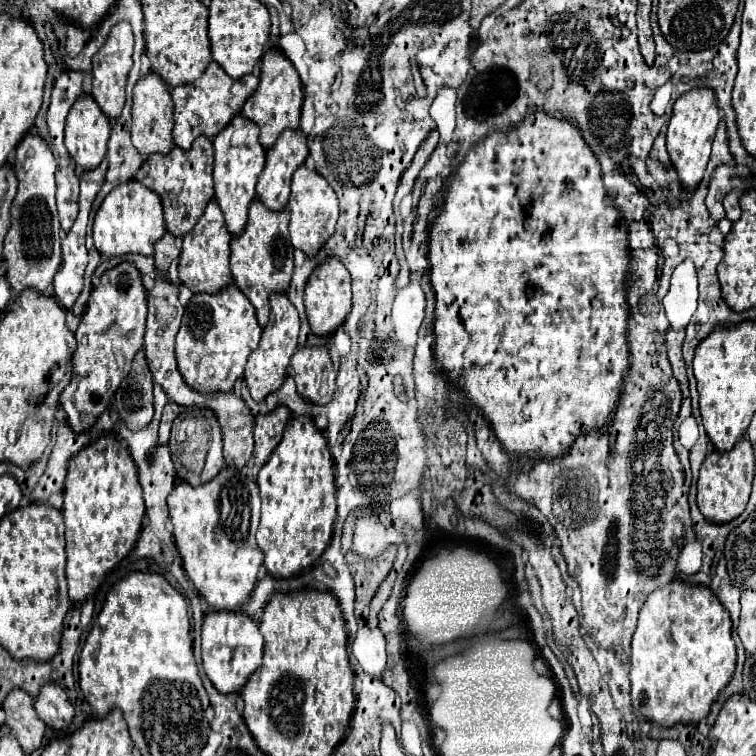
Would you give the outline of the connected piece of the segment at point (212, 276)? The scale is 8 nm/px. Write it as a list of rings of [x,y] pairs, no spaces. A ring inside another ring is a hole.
[[[211,200],[209,206],[205,208],[205,214],[195,224],[195,228],[189,234],[185,234],[183,252],[179,256],[179,278],[193,294],[199,294],[199,292],[215,294],[233,282],[233,276],[229,270],[229,256],[231,256],[229,242],[231,240],[233,236],[227,232],[223,212],[219,204]]]

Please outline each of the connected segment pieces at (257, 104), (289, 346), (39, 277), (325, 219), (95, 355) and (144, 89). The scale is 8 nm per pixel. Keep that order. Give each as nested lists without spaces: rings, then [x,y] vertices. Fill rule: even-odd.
[[[269,48],[261,60],[261,76],[259,76],[259,86],[251,98],[247,98],[241,114],[255,122],[261,130],[259,142],[263,148],[271,148],[279,134],[283,130],[297,130],[299,128],[299,116],[301,116],[301,106],[303,106],[303,86],[301,78],[295,70],[295,66],[283,56],[281,50]]]
[[[271,294],[271,316],[269,316],[269,324],[265,326],[263,334],[261,334],[261,342],[257,346],[257,350],[253,350],[253,354],[247,360],[247,368],[245,368],[245,382],[249,386],[251,398],[255,402],[263,402],[269,394],[277,392],[289,372],[289,362],[291,356],[297,352],[297,336],[299,336],[299,314],[295,310],[295,306],[289,302],[289,298],[285,294]]]
[[[33,132],[21,140],[15,150],[15,158],[19,190],[11,206],[13,224],[5,236],[5,276],[17,294],[23,292],[23,288],[35,288],[37,292],[45,294],[51,288],[53,276],[61,266],[61,226],[55,208],[57,162],[47,142]]]
[[[301,166],[293,174],[291,198],[289,198],[287,210],[291,214],[291,220],[289,220],[291,244],[295,246],[295,250],[301,250],[305,256],[313,258],[335,232],[335,224],[339,218],[337,194],[333,192],[333,188],[327,184],[323,176],[319,176],[315,170],[307,170],[305,166]]]
[[[123,262],[103,274],[101,284],[91,292],[81,324],[75,332],[77,352],[73,356],[73,378],[61,394],[61,408],[67,412],[67,424],[75,432],[85,432],[109,408],[121,380],[131,370],[133,356],[143,348],[147,318],[147,292],[139,270]]]
[[[151,72],[149,76],[141,78],[137,82],[137,86],[133,88],[133,112],[131,112],[133,120],[131,120],[131,138],[133,144],[137,148],[137,152],[141,152],[141,156],[149,158],[155,152],[167,154],[173,150],[173,100],[169,94],[167,84],[155,74]]]

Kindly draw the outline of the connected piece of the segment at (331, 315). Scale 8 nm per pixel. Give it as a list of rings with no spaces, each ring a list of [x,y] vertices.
[[[331,258],[313,270],[305,286],[305,308],[311,332],[319,338],[333,336],[335,330],[345,322],[347,314],[351,312],[351,278],[339,260]]]

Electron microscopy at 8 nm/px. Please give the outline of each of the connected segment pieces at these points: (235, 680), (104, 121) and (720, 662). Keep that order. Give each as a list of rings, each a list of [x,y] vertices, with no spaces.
[[[215,612],[207,614],[203,622],[203,668],[211,684],[223,692],[239,692],[251,674],[255,674],[263,664],[263,636],[257,622],[241,612]]]
[[[81,96],[65,122],[65,146],[73,162],[81,170],[91,170],[101,164],[107,154],[111,132],[109,118],[95,104],[93,96]]]
[[[673,580],[647,596],[631,640],[629,672],[631,704],[645,720],[659,726],[699,724],[729,684],[733,670],[731,618],[711,590]]]

